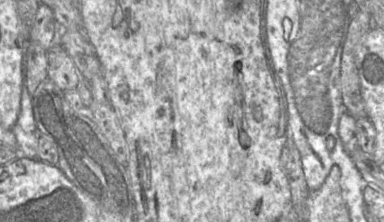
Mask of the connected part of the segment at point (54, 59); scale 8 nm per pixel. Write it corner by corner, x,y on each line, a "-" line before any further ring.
55,45
47,53
48,78
62,91
77,89
80,74
64,47

